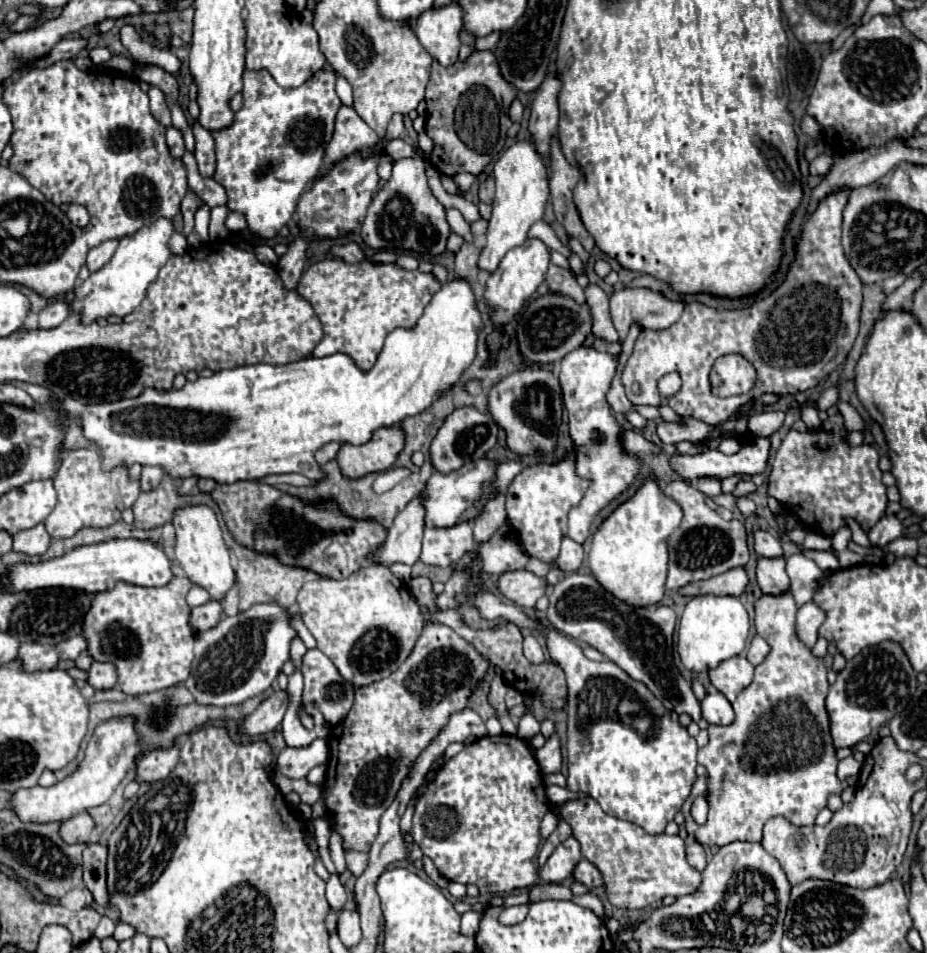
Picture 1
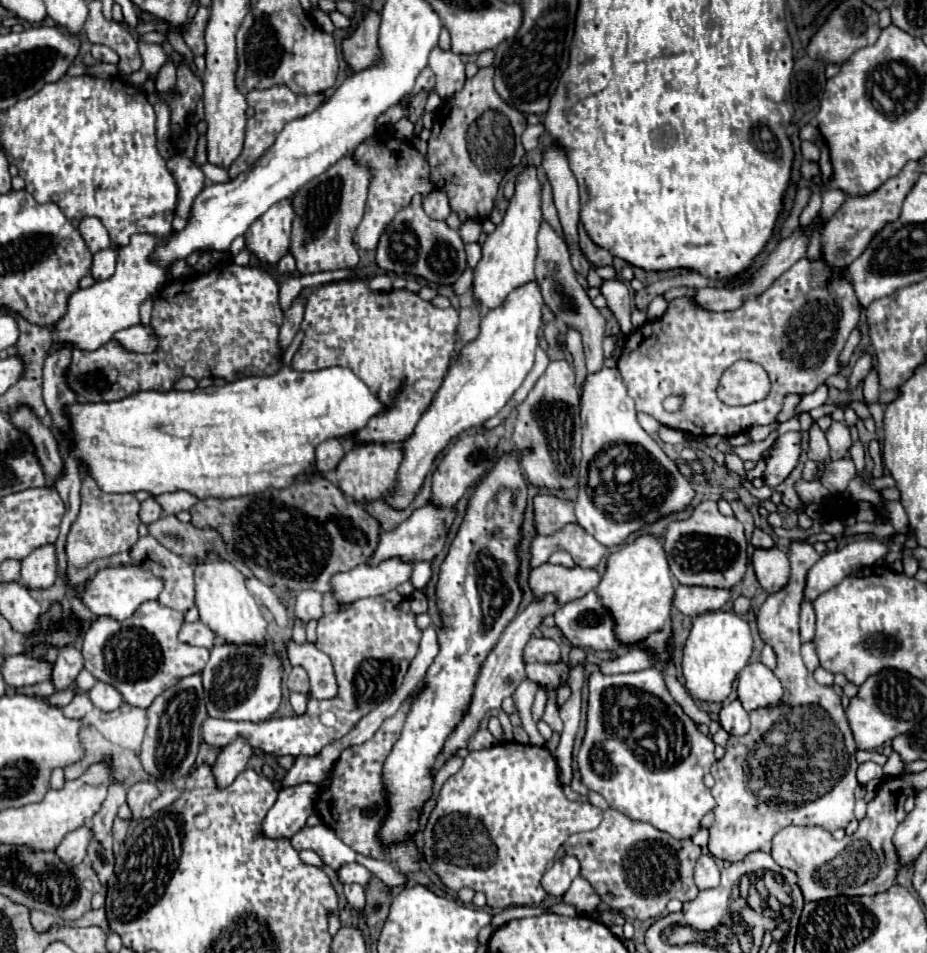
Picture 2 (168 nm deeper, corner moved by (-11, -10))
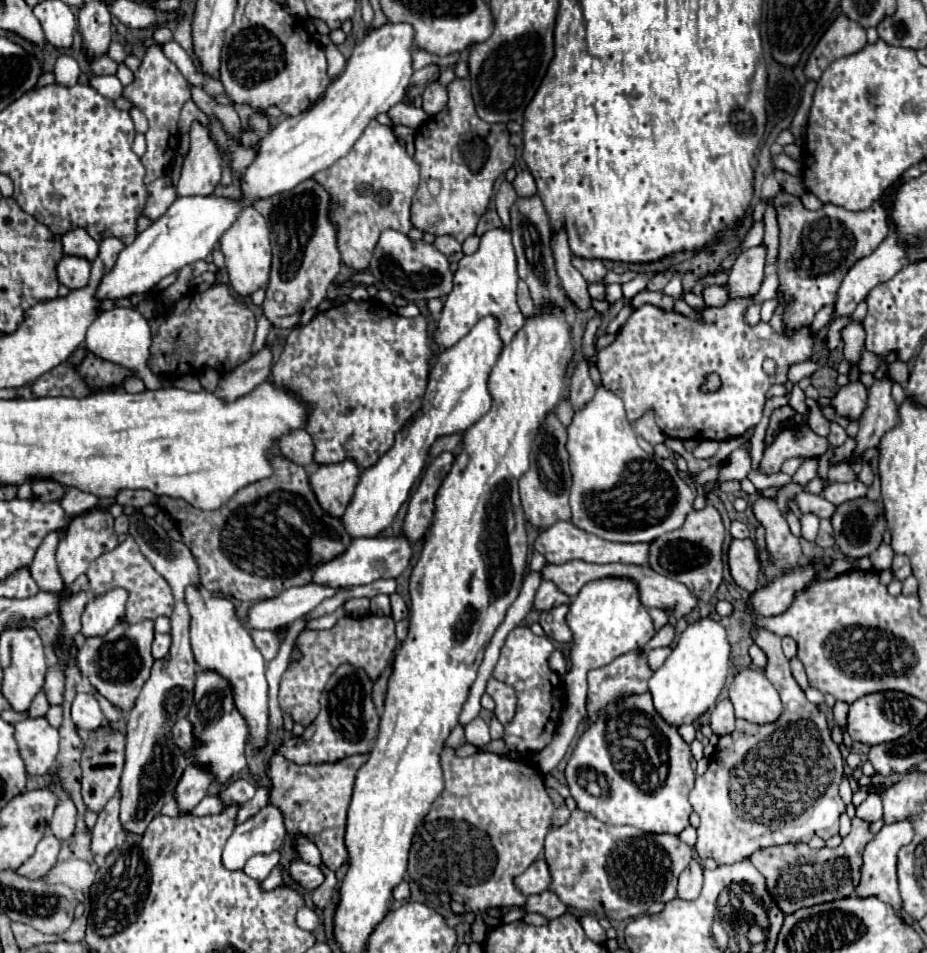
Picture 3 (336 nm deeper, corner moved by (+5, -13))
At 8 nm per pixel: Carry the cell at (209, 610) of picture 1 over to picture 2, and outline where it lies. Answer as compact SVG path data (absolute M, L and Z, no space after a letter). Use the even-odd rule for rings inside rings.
M194 622L194 624L184 624L178 632L178 640L190 646L204 646L204 648L212 648L212 642L216 640L216 636L212 634L212 630L208 626L204 626L202 622Z

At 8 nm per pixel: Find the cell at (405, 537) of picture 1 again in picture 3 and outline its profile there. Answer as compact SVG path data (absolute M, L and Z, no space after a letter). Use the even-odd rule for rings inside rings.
M308 583L302 587L286 589L284 593L250 607L246 625L250 629L270 629L270 631L282 629L294 623L298 617L304 617L324 599L334 597L336 593L338 593L336 587L320 583Z

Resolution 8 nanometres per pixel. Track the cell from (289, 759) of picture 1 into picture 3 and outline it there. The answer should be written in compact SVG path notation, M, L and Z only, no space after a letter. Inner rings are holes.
M268 803L256 815L252 815L234 829L232 837L224 847L222 863L226 869L232 871L244 869L244 863L252 855L272 853L284 843L284 837L286 837L284 815L280 813L278 807Z

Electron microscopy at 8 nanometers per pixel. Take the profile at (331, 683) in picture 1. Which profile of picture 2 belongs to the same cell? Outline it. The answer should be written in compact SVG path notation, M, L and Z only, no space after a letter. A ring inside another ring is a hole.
M288 640L286 654L292 666L306 668L310 676L310 694L312 698L334 698L338 692L336 678L332 672L330 658L320 652L314 644L298 644L294 640Z

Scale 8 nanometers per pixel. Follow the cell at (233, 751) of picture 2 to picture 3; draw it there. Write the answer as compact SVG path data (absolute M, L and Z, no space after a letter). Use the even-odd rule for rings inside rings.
M200 765L186 767L186 771L176 787L176 801L180 803L180 807L184 811L194 809L206 797L212 781L214 781L214 777L212 777L210 769L200 767Z

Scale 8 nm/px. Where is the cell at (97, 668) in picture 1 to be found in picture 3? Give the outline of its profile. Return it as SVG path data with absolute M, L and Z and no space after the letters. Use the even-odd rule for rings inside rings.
M78 693L72 703L72 721L82 731L92 731L104 725L104 713L92 693Z

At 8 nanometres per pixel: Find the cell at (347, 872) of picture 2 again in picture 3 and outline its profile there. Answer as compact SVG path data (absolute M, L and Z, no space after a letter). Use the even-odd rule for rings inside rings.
M300 859L292 861L290 867L288 867L288 871L290 871L290 875L292 875L302 887L306 887L306 889L310 889L310 891L316 889L316 887L320 887L322 881L324 881L324 871L322 871L320 867L310 865L310 863L304 863L304 861L300 861Z

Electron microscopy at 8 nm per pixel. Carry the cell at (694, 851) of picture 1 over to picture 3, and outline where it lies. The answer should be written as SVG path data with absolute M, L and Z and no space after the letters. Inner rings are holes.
M690 861L678 881L678 897L680 899L696 899L702 889L702 867L698 861Z

